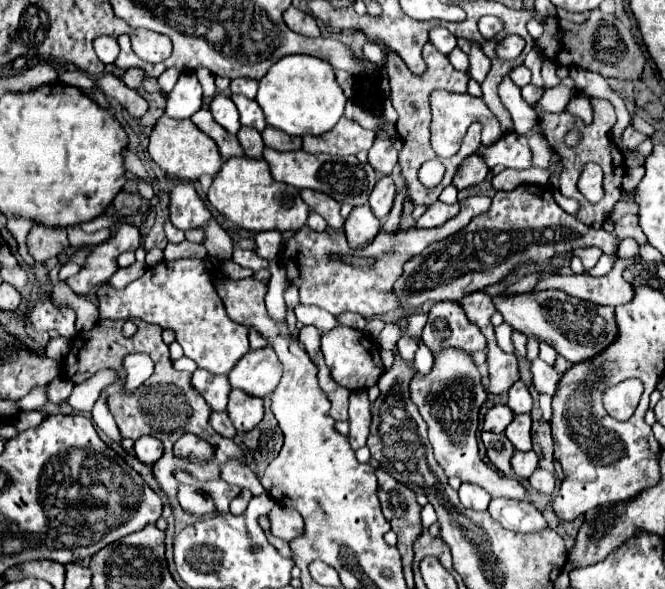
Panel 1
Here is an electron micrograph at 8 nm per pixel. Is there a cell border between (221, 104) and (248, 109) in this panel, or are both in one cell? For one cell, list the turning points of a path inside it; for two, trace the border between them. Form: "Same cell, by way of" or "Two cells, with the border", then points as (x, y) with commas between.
Two cells, with the border (230, 94), (231, 100), (235, 103), (235, 106), (237, 107), (240, 116), (240, 123), (242, 125)

